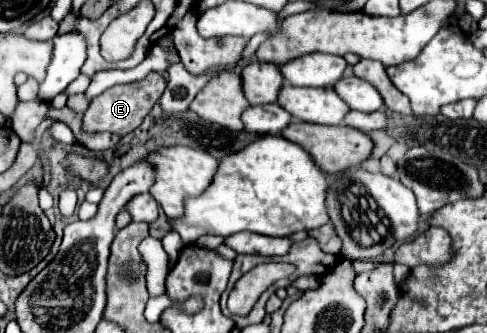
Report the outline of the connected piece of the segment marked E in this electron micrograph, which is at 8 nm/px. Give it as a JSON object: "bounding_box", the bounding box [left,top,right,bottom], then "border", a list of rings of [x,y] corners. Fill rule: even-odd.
{"bounding_box":[83,71,167,137],"border":[[[151,71],[143,81],[135,81],[131,85],[115,85],[111,89],[107,89],[105,93],[91,99],[91,105],[83,117],[83,129],[89,133],[109,131],[119,137],[131,133],[133,129],[137,129],[143,123],[147,113],[153,109],[157,99],[163,95],[165,87],[167,87],[167,83],[165,83],[163,75]]]}

